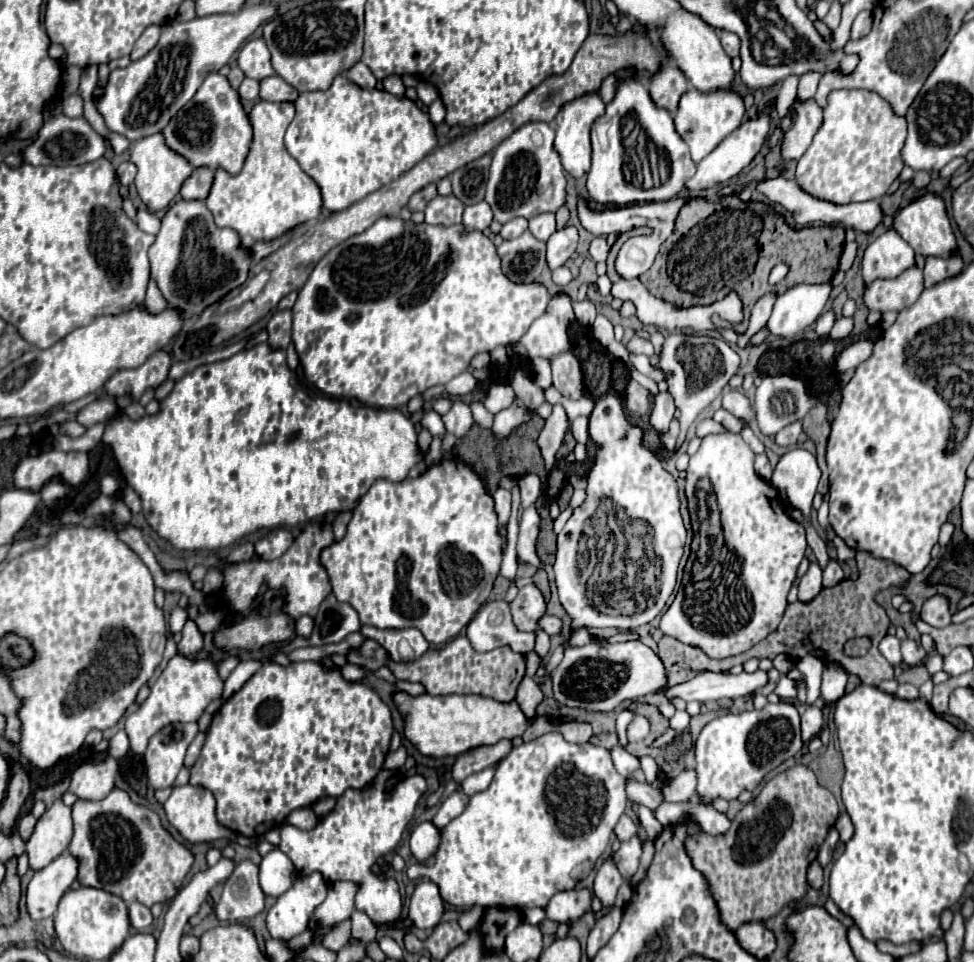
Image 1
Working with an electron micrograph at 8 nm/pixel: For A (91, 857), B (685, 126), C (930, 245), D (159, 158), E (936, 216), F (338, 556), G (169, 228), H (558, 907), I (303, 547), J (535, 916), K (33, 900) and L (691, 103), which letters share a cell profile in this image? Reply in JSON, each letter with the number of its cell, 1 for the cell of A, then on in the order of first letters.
{"A":1,"B":2,"C":3,"D":4,"E":3,"F":5,"G":6,"H":7,"I":8,"J":9,"K":10,"L":2}

